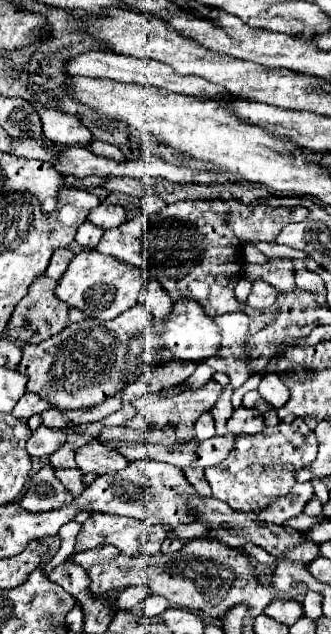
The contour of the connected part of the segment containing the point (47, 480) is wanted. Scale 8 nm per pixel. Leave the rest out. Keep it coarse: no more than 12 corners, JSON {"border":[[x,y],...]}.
{"border":[[43,466],[31,478],[25,500],[29,512],[47,512],[73,502],[73,496]]}

